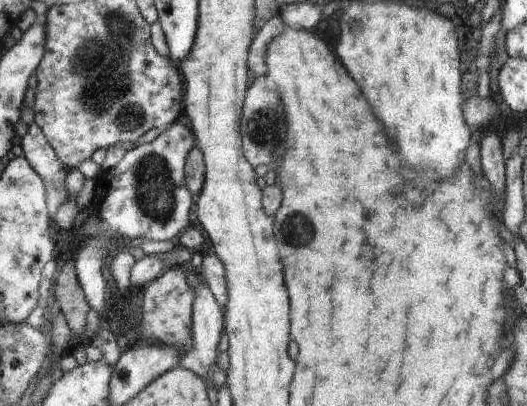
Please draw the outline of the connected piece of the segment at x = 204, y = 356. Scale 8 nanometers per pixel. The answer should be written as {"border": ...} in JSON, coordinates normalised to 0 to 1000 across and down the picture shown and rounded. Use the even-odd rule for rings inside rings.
{"border":[[[381,690],[383,702],[376,702],[368,717],[374,719],[374,744],[368,746],[368,788],[366,815],[368,845],[366,860],[345,874],[342,892],[336,897],[340,904],[353,904],[359,914],[372,916],[376,926],[400,929],[408,943],[412,961],[429,946],[431,919],[410,904],[410,860],[414,860],[414,835],[421,825],[425,803],[425,776],[421,776],[419,751],[412,746],[404,717],[398,712],[391,692]]]}

